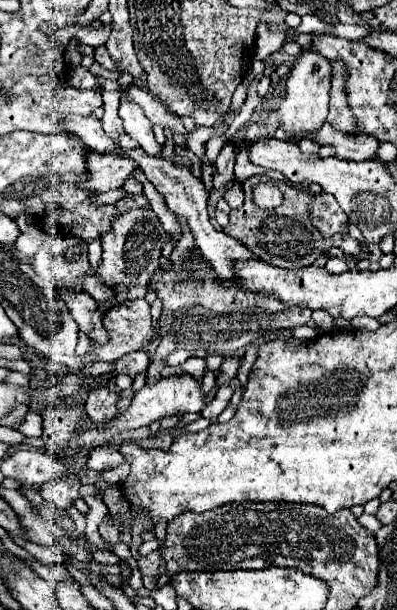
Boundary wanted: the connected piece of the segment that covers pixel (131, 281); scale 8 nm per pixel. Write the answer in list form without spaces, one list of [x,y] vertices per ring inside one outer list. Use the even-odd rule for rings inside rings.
[[[132,208],[128,212],[118,214],[114,218],[112,230],[102,234],[102,264],[96,270],[96,276],[100,276],[102,282],[112,286],[116,290],[116,304],[126,300],[136,300],[146,296],[148,280],[154,276],[156,268],[160,266],[162,246],[166,244],[168,234],[162,228],[156,212],[152,208]]]

